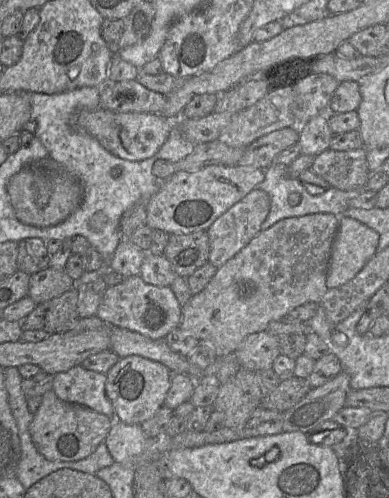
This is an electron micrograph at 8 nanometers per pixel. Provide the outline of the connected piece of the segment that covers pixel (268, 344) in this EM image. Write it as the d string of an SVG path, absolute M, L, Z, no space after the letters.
M267 330L249 334L234 352L243 369L269 369L280 355L278 338Z

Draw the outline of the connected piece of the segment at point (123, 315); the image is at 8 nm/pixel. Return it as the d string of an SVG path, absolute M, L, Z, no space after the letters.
M138 274L107 286L101 295L96 316L112 327L136 331L153 339L164 339L168 333L180 326L182 306L170 286L146 283Z

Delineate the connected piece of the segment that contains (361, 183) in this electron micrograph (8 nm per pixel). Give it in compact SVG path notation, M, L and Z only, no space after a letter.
M362 147L348 151L329 148L314 157L310 169L331 187L345 191L364 187L369 177L366 152Z

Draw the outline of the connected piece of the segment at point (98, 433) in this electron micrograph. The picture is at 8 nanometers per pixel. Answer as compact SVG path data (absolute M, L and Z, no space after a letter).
M51 390L42 396L29 431L37 450L47 460L72 462L94 452L107 437L111 426L109 416L81 404L63 401Z

